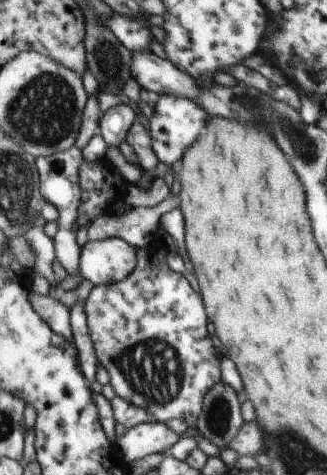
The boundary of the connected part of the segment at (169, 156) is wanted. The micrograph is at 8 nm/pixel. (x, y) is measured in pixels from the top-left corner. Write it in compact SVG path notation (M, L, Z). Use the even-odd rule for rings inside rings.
M171 95L159 96L158 102L149 119L150 145L157 161L165 165L177 165L182 151L196 139L202 129L202 109L196 107L192 100Z

